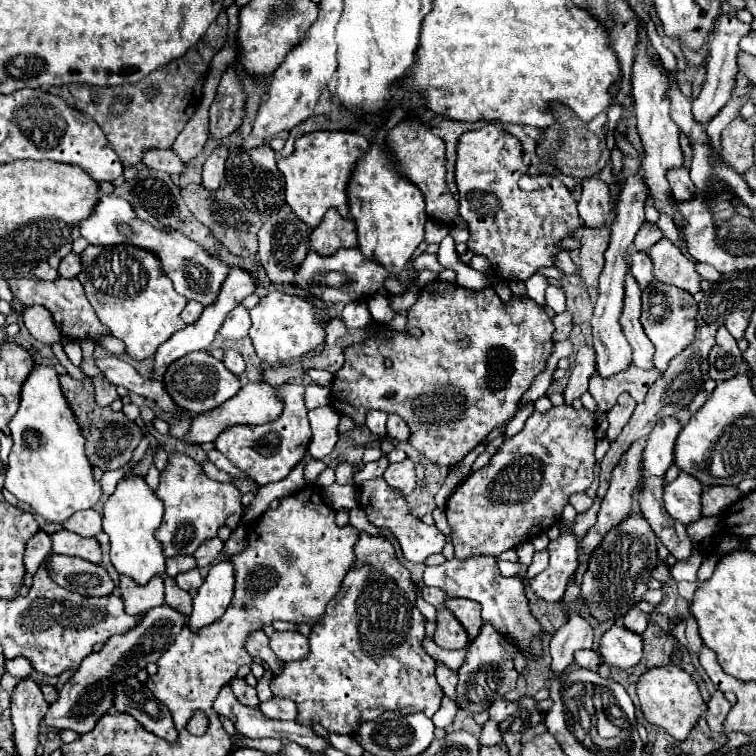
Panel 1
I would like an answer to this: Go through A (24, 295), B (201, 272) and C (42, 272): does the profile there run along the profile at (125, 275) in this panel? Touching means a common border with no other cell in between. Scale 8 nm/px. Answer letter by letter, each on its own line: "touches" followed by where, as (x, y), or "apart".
A: touches (91, 306)
B: touches (153, 255)
C: apart

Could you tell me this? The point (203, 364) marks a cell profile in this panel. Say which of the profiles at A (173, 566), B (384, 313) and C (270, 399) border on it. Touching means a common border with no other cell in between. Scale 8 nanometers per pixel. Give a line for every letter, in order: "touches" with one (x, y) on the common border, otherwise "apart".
A: apart
B: apart
C: touches (218, 405)

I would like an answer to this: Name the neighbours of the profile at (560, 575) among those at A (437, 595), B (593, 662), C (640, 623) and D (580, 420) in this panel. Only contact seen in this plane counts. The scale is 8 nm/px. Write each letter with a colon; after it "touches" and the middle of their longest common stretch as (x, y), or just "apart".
A: apart
B: apart
C: apart
D: touches (562, 511)

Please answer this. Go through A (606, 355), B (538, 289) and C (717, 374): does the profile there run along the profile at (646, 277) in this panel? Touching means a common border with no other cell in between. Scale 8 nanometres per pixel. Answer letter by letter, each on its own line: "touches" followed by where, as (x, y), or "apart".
A: touches (629, 261)
B: apart
C: apart

